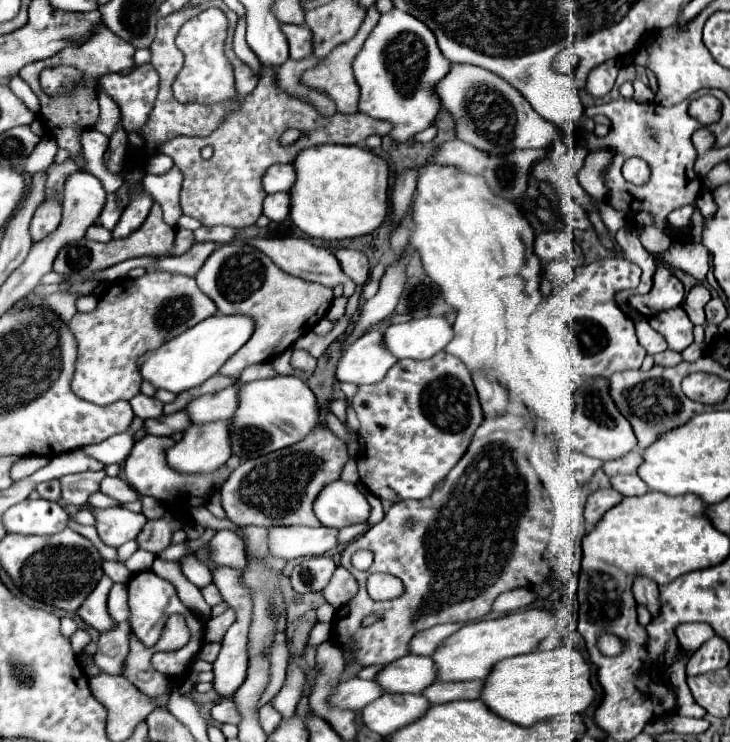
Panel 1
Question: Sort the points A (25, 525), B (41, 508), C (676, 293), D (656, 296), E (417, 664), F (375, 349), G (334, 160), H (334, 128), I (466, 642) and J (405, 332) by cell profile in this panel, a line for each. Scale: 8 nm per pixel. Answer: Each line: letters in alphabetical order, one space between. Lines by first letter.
A B
C D
E
F
G
H
I
J

